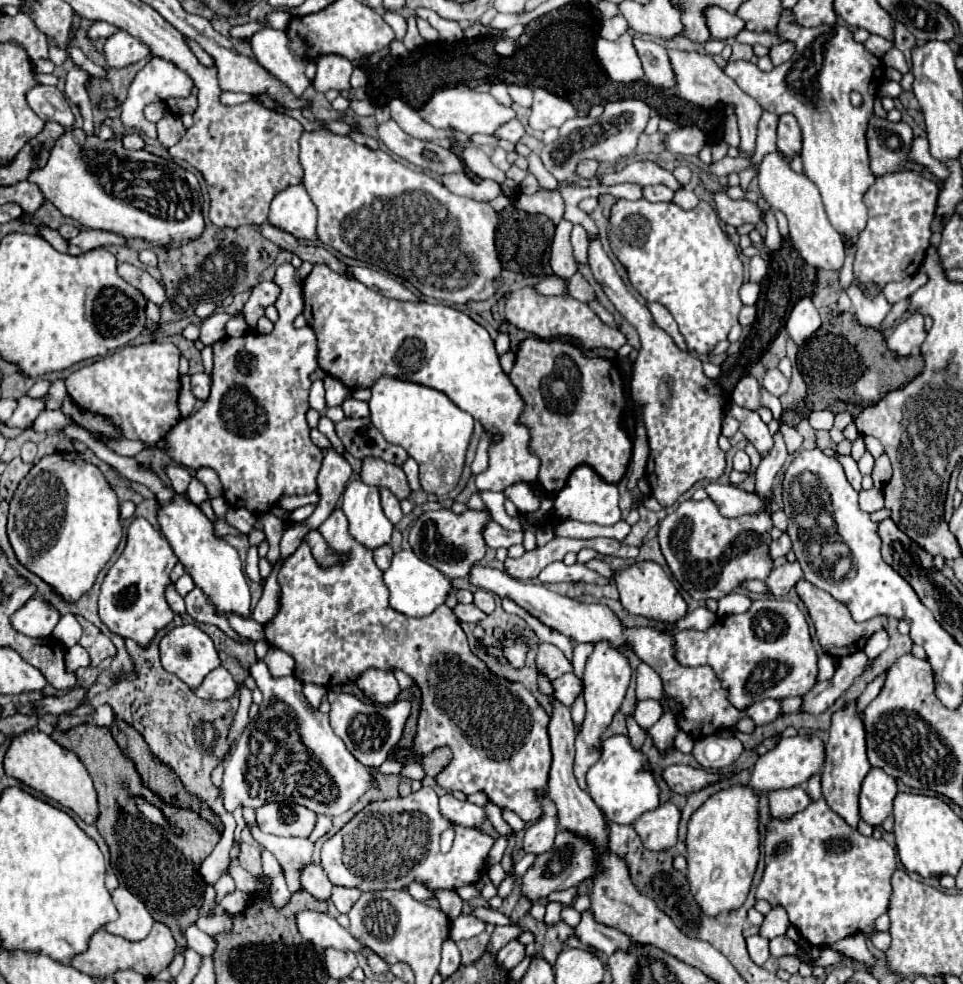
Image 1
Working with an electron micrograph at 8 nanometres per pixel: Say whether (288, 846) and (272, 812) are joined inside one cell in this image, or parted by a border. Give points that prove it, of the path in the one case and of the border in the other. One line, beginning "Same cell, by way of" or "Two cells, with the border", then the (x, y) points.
Two cells, with the border (258, 827), (264, 834), (278, 835), (281, 837), (309, 838)

